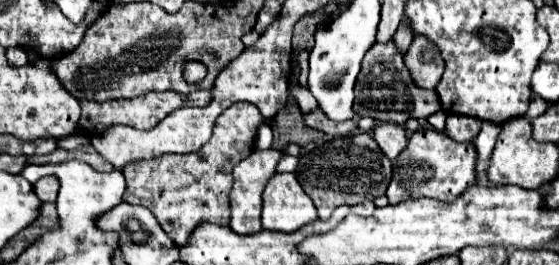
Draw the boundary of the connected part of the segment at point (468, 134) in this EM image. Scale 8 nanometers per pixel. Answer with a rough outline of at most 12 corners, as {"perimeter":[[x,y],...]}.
{"perimeter":[[446,117],[446,133],[458,143],[474,141],[482,121]]}

